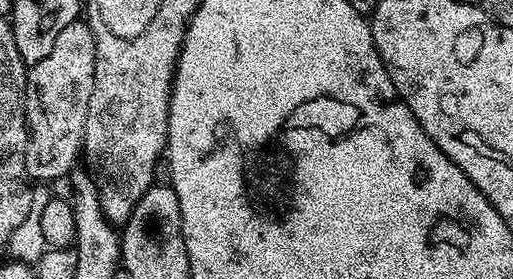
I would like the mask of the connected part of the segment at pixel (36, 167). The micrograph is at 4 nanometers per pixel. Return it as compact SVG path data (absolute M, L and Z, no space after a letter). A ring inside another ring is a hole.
M78 19L59 31L47 59L39 59L27 73L27 89L32 103L25 107L25 123L31 134L25 148L25 176L30 182L52 183L65 172L66 176L78 164L83 153L87 107L94 87L95 37L88 24Z

